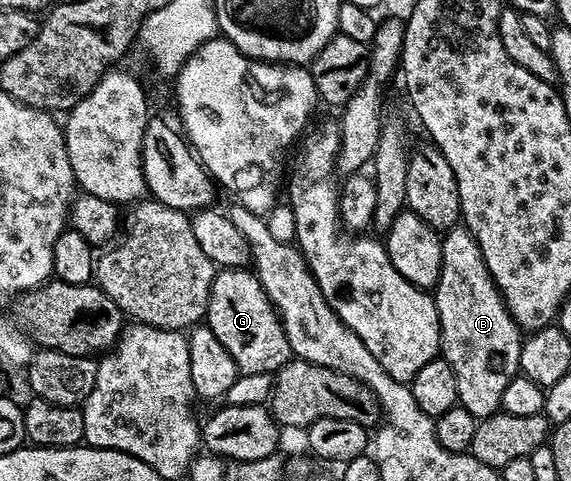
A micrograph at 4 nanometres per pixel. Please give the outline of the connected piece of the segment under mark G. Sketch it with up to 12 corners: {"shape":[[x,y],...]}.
{"shape":[[251,269],[217,270],[206,325],[239,374],[293,358]]}

